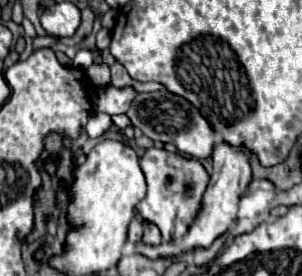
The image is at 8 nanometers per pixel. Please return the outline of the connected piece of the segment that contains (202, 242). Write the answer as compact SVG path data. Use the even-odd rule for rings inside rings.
M219 142L213 150L213 174L209 178L209 186L203 194L201 200L201 210L195 218L195 222L189 226L189 232L183 236L183 242L179 246L151 246L145 242L137 242L135 244L135 252L145 254L147 258L157 258L157 256L177 256L183 250L189 248L199 248L199 246L209 246L217 236L221 236L223 232L229 230L229 226L235 222L237 216L237 204L241 194L245 192L247 184L251 182L251 150L247 150L245 146L231 146L227 142Z

